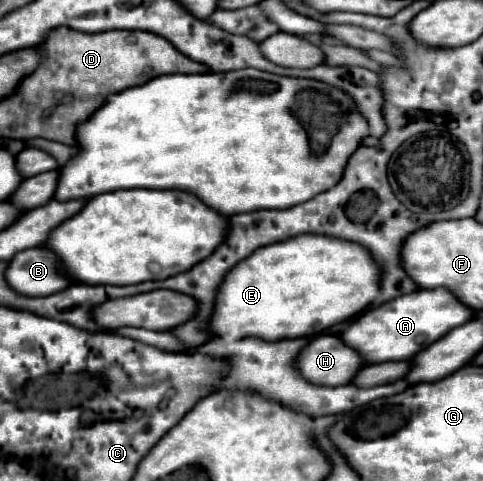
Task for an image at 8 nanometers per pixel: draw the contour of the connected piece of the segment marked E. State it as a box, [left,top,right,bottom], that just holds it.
[212,234,382,340]

